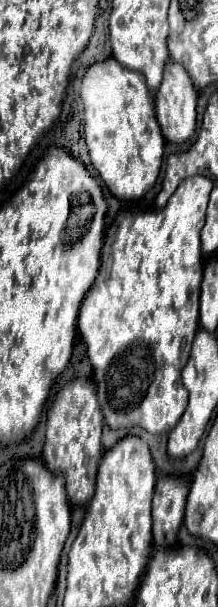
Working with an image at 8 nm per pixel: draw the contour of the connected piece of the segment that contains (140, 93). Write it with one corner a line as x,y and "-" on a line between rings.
108,58
86,70
80,98
84,104
84,138
92,166
116,198
142,198
158,178
164,150
164,136
156,122
154,98
146,88
146,80
142,80
140,72
132,74
114,58

